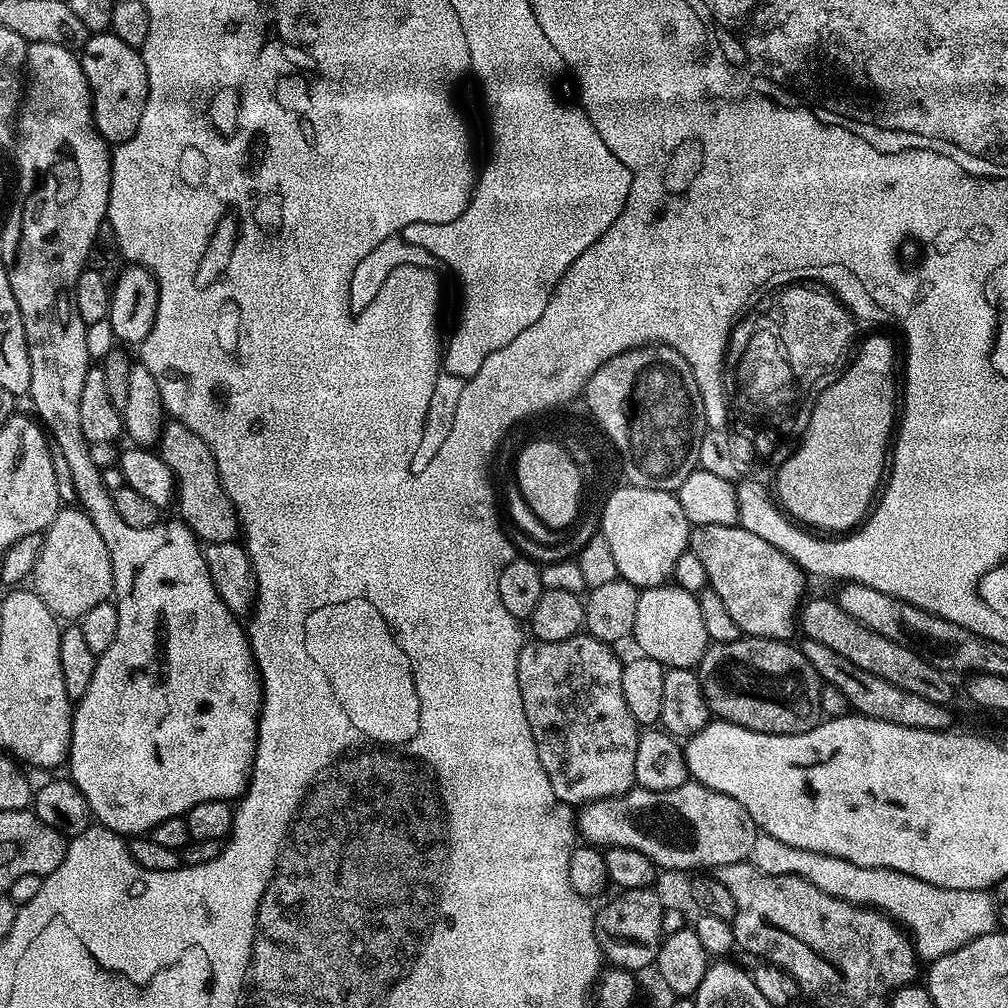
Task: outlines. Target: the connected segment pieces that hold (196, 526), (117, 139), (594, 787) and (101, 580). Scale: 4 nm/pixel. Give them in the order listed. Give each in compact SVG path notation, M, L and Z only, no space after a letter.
M168 422L160 431L158 451L162 462L170 466L176 479L174 504L177 509L180 507L179 519L184 521L197 540L204 544L236 540L240 522L226 490L220 484L218 466L214 462L214 454L210 454L210 446L206 446L206 442L202 442L202 438L198 438L198 434L186 425Z
M111 30L89 35L78 52L92 95L92 122L104 143L115 146L126 142L138 130L142 110L148 97L148 79L144 57L137 49L126 46Z
M581 634L562 642L533 639L525 643L518 656L518 688L522 690L522 706L526 706L526 722L530 722L530 734L534 734L542 770L546 770L556 799L564 806L583 806L602 798L621 796L636 784L634 757L642 728L626 707L622 695L624 665L621 657L612 652L615 651L598 638Z
M76 506L61 507L43 537L44 545L30 577L31 587L61 621L79 621L86 610L112 596L110 550L106 550L106 542L102 542L94 522Z

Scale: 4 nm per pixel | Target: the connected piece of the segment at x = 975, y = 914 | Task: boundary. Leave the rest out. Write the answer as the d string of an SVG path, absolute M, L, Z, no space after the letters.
M763 834L757 835L748 860L766 874L797 876L834 898L875 908L885 916L891 916L910 934L912 947L928 962L942 958L942 954L950 954L957 944L985 936L998 924L993 897L984 890L946 890L898 870L854 866L854 862L818 854L814 850L798 850L798 846L786 846L786 842Z

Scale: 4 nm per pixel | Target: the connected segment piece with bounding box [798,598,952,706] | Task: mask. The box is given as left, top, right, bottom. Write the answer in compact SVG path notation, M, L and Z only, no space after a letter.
M805 599L798 613L798 628L807 639L822 642L822 646L835 650L841 658L854 662L858 670L867 670L869 674L898 686L898 690L910 690L910 694L918 694L918 698L926 698L926 702L945 706L952 704L952 684L948 681L951 679L945 673L913 648L890 642L890 638L882 638L882 634L874 634L874 630L866 630L866 626L854 622L846 610L838 607L835 599Z

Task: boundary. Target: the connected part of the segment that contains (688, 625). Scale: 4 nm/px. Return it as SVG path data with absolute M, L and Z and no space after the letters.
M671 582L659 584L657 588L646 588L638 598L638 615L634 617L631 639L643 655L654 658L665 669L695 669L702 662L710 646L706 625L702 623L702 610L697 593L677 588Z

